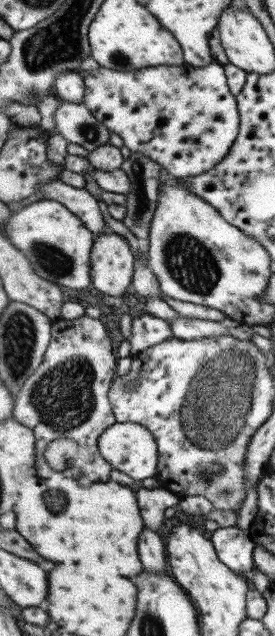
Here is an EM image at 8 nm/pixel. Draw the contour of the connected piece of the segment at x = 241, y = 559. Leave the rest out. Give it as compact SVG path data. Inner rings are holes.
M236 526L218 528L211 535L218 558L236 574L254 570L252 550L255 543L251 540L248 530L242 531Z

